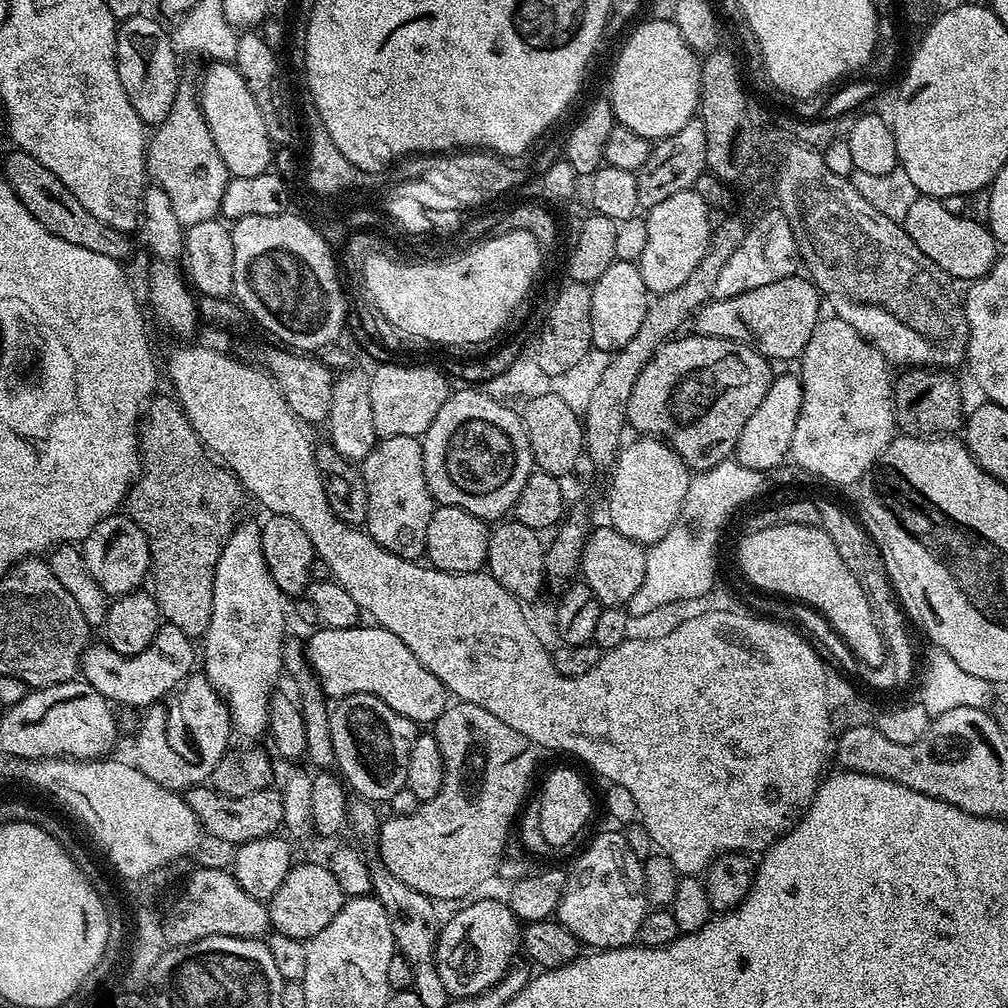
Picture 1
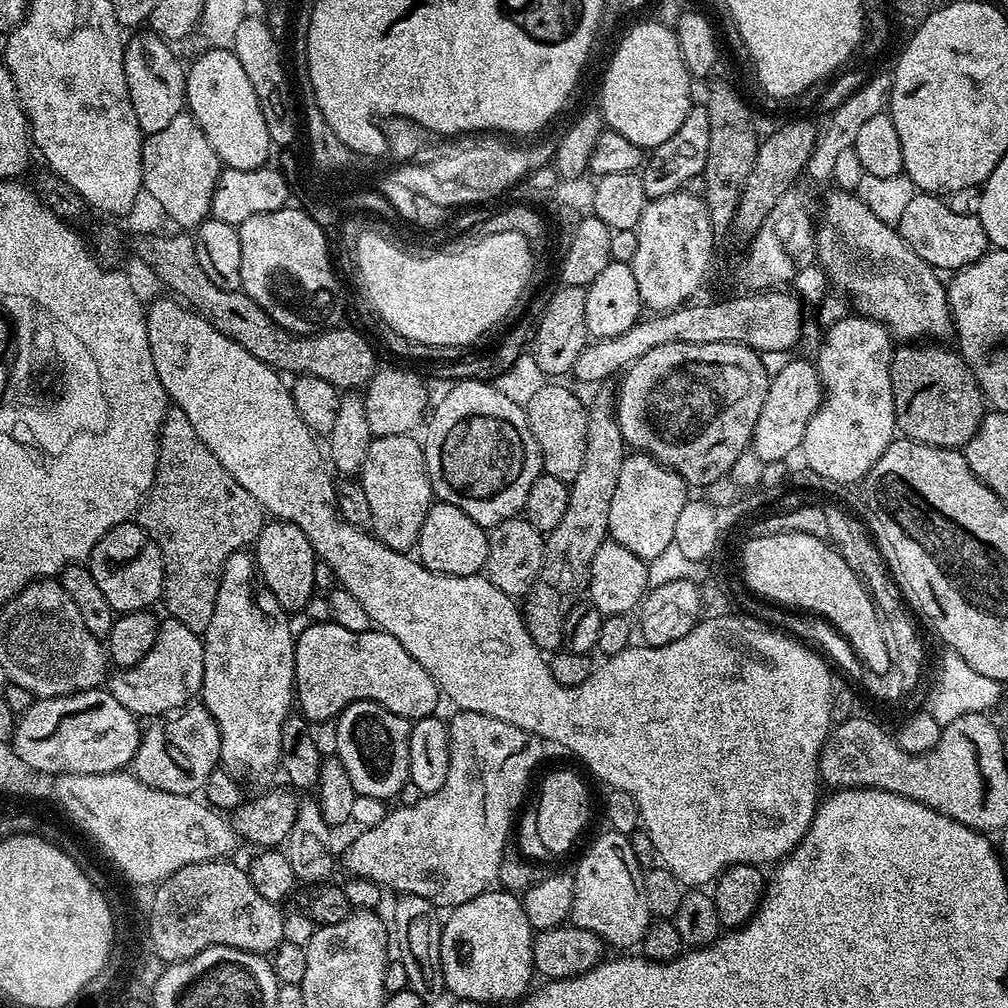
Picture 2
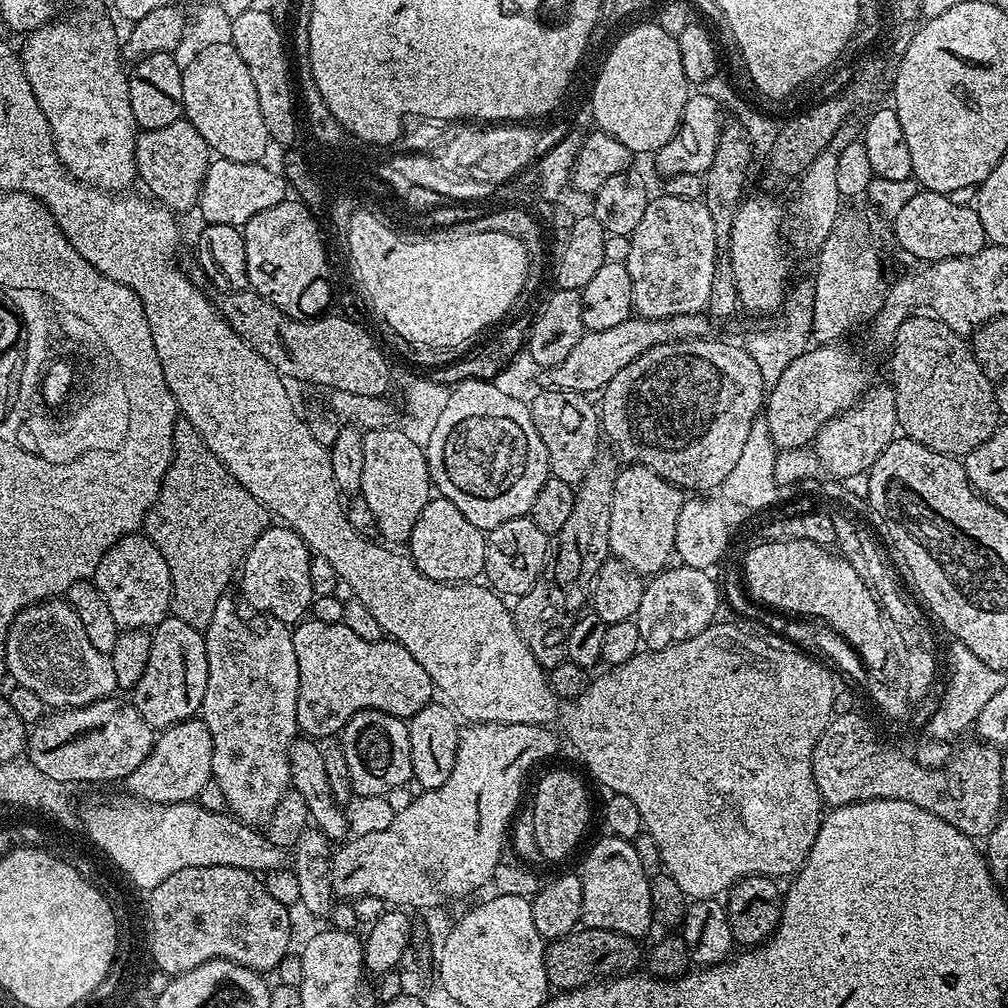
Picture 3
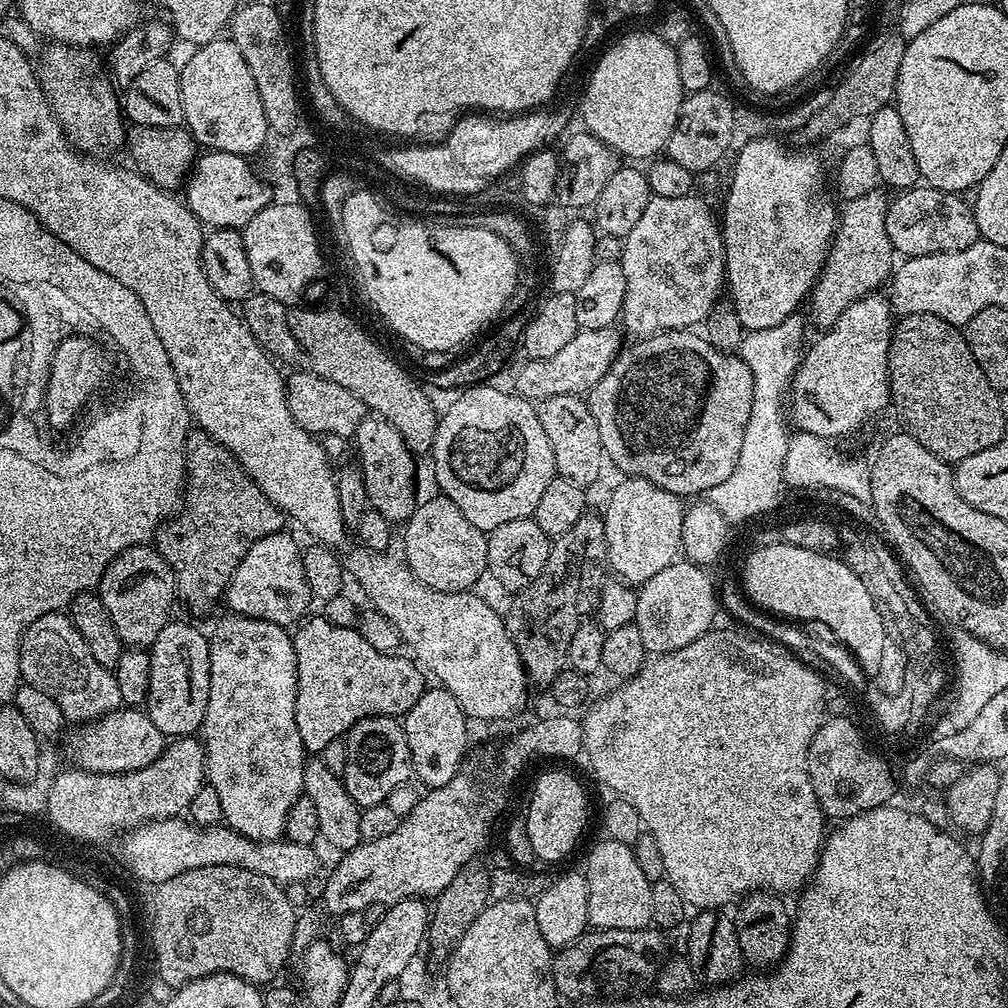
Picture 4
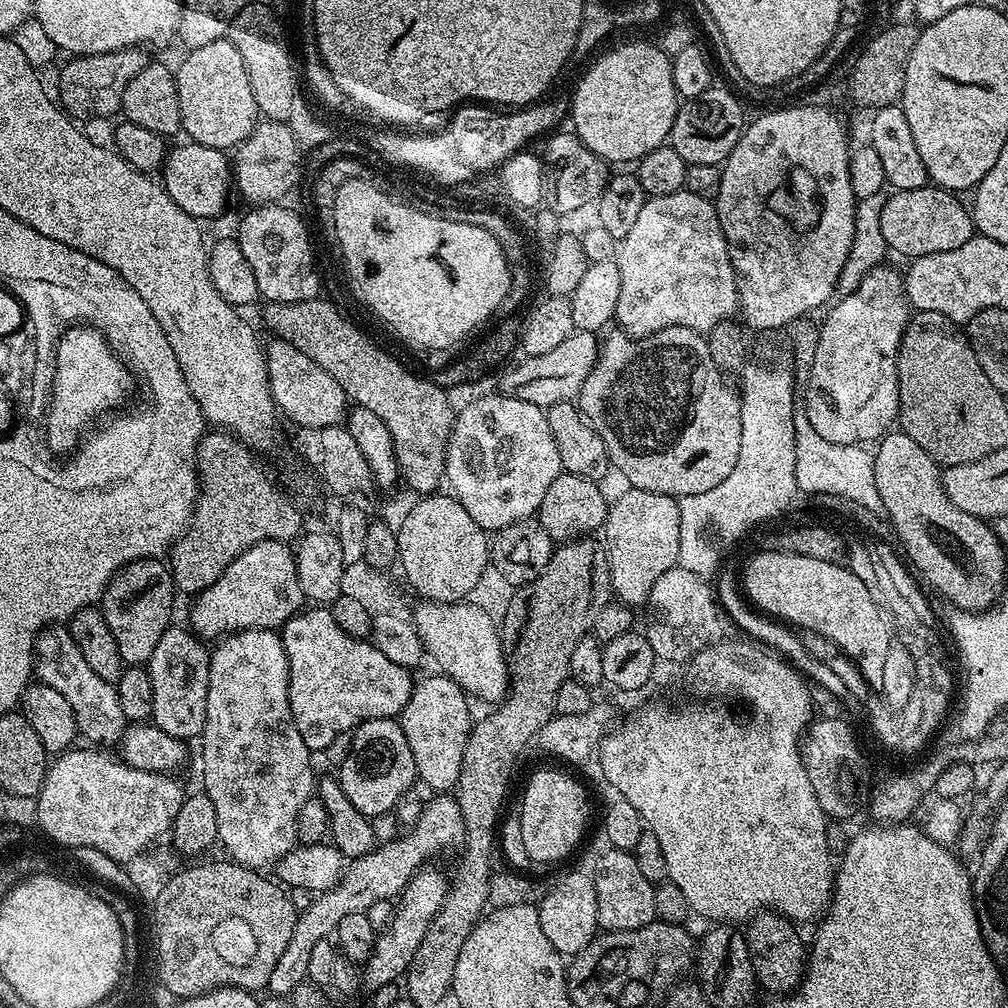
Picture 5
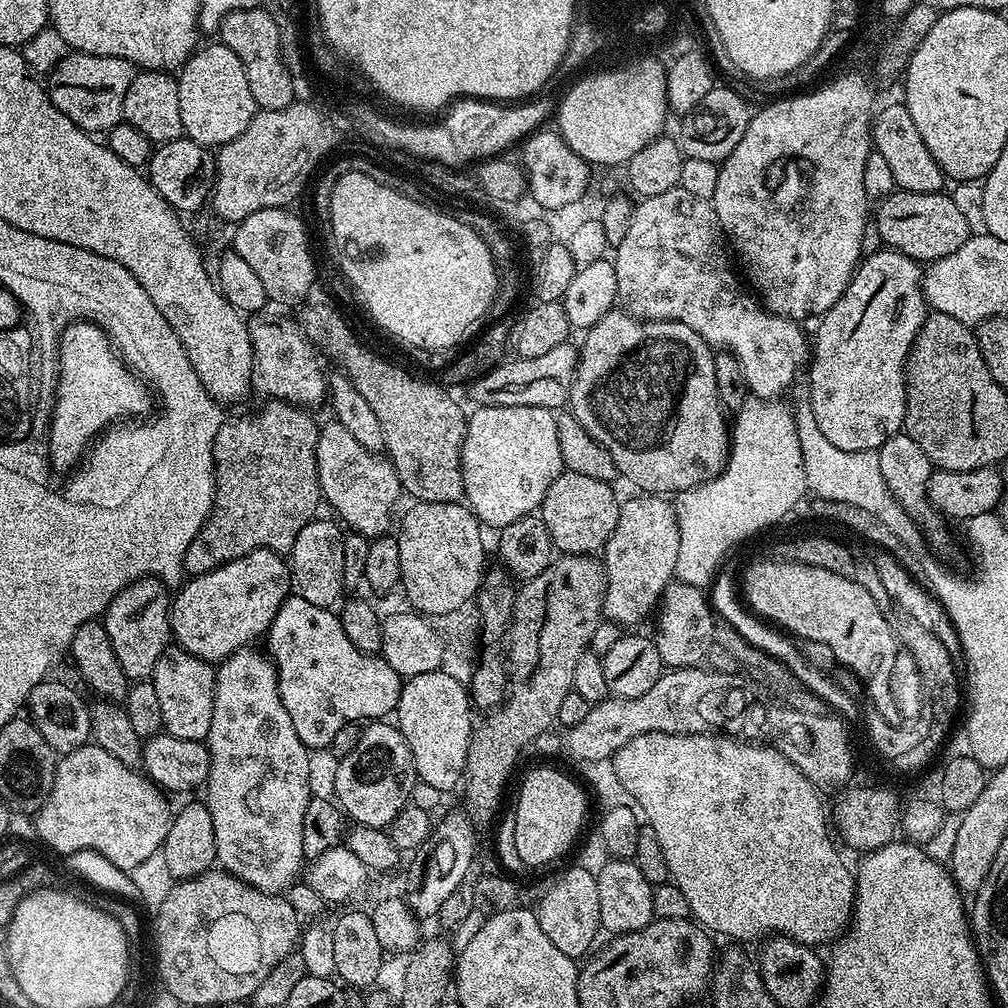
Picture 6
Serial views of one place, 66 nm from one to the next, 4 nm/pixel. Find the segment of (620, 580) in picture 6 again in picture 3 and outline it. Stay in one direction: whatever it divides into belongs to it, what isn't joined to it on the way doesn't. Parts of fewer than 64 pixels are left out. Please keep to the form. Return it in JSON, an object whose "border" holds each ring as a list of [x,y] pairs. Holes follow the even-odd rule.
{"border":[[[641,464],[621,467],[614,482],[614,502],[610,506],[608,551],[635,572],[655,574],[669,567],[675,553],[675,526],[686,499],[681,489],[666,482],[654,470]]]}

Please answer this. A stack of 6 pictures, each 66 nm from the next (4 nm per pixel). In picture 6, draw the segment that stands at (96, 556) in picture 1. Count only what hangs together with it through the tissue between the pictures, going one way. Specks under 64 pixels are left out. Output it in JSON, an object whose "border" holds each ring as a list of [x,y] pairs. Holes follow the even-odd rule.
{"border":[[[146,576],[143,580],[135,580],[133,584],[126,585],[105,610],[102,623],[106,634],[110,634],[110,646],[114,646],[114,655],[118,658],[118,666],[122,666],[122,674],[130,682],[147,680],[152,675],[154,666],[158,666],[158,658],[170,647],[172,622],[170,619],[170,592],[163,580]]]}

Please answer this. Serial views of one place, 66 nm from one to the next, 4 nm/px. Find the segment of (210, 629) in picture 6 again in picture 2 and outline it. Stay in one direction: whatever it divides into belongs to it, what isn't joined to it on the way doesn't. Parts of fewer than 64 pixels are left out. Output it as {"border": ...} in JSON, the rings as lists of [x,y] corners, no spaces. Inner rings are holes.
{"border":[[[273,519],[265,523],[254,545],[254,559],[259,579],[268,587],[267,595],[278,601],[285,613],[299,613],[317,591],[314,582],[314,566],[318,563],[316,551],[310,546],[310,538],[289,520]]]}

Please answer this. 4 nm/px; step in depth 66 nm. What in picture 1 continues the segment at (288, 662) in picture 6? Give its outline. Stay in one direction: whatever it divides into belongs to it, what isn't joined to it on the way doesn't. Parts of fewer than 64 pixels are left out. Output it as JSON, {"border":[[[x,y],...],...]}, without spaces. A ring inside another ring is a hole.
{"border":[[[379,626],[364,628],[325,628],[317,627],[309,640],[306,640],[308,665],[316,675],[325,697],[343,698],[355,692],[376,696],[390,710],[410,718],[418,726],[435,725],[450,703],[450,693],[418,658],[414,658],[410,646],[390,634],[390,630]]]}

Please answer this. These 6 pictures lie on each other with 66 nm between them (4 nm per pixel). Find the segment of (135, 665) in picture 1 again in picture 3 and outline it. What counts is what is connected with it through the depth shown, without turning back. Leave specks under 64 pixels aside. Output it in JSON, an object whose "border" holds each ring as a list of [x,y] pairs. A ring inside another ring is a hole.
{"border":[[[171,614],[156,625],[151,638],[150,662],[146,666],[146,674],[142,674],[136,687],[131,689],[130,703],[142,718],[146,718],[151,728],[163,730],[182,720],[193,719],[199,713],[208,677],[206,646],[201,629],[186,626],[182,618]]]}

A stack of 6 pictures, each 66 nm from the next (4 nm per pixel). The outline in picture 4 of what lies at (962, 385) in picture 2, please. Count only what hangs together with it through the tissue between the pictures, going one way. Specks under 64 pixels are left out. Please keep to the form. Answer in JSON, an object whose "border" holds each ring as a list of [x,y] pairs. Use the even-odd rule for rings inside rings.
{"border":[[[911,312],[895,321],[888,351],[888,391],[891,407],[896,407],[901,422],[905,424],[901,425],[908,435],[922,442],[922,446],[926,446],[926,450],[930,450],[930,454],[940,460],[959,462],[962,458],[970,458],[970,454],[978,454],[978,450],[986,450],[1005,439],[1001,393],[986,380],[982,367],[978,366],[970,352],[963,331],[940,316]]]}

